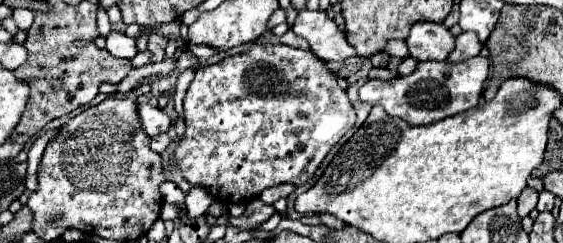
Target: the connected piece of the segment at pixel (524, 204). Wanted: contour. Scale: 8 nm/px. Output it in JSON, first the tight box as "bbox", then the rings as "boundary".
{"bbox":[517,188,537,218],"boundary":[[[525,188],[521,194],[519,194],[519,198],[517,198],[517,210],[519,210],[519,218],[525,218],[525,216],[529,216],[529,212],[537,206],[537,192],[533,190],[533,188]]]}

